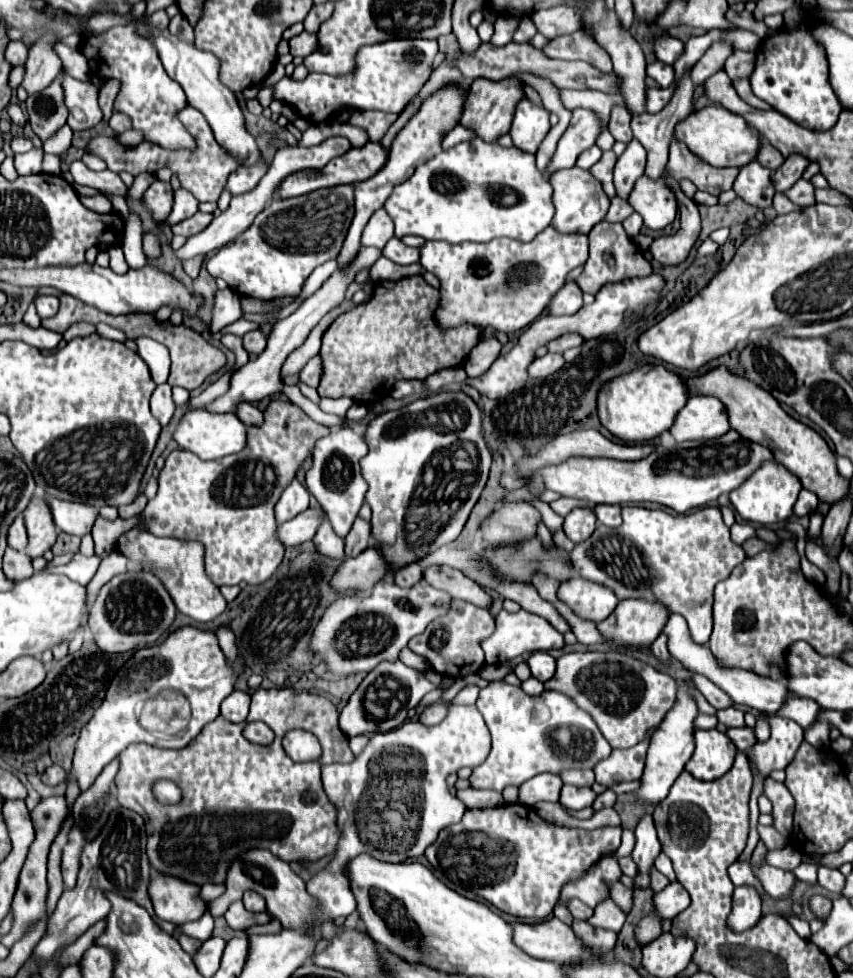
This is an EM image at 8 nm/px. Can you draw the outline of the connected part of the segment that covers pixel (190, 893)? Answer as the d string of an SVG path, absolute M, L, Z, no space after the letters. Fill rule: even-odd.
M156 873L150 877L150 899L154 913L162 921L188 923L204 915L208 905L200 897L200 887L188 881L182 881L172 875Z

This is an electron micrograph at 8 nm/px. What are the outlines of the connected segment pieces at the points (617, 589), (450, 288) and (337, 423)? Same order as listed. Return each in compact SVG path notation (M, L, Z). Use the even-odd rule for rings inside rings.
M622 507L622 525L620 527L606 527L606 525L598 525L596 531L582 543L574 545L574 551L570 553L570 559L572 559L572 565L574 569L578 571L578 575L582 575L584 579L588 581L594 581L602 587L610 587L614 591L614 595L618 597L618 601L624 601L624 599L648 599L648 601L660 601L670 613L680 613L686 621L688 621L688 627L690 627L690 633L694 637L696 643L708 643L710 639L710 633L712 633L712 599L714 599L714 587L718 581L724 581L730 571L740 565L744 559L746 559L746 553L742 549L742 545L736 545L732 539L730 539L730 529L724 525L722 521L722 515L720 515L720 509L718 507L704 507L704 509L698 509L694 513L684 513L684 515L672 515L672 513L666 513L662 509L644 509L644 507ZM636 551L640 553L642 561L636 559Z
M552 225L530 243L500 237L486 243L426 243L420 249L420 265L440 279L442 301L436 309L440 327L474 323L516 333L536 321L548 309L554 293L566 283L566 275L588 259L588 235L562 235Z
M360 247L358 253L356 253L356 257L354 257L344 269L336 269L336 271L322 283L322 287L302 303L302 307L300 307L296 313L292 313L288 319L278 321L278 323L274 325L272 335L268 337L266 349L264 349L254 361L248 361L244 367L240 367L240 369L232 375L230 391L228 391L226 395L218 397L216 401L212 401L210 405L206 405L206 409L208 409L208 411L214 411L214 413L228 413L228 411L234 411L234 405L236 405L236 403L244 403L244 401L252 403L252 401L260 401L260 399L264 399L264 397L270 397L270 395L274 395L274 393L284 393L294 405L302 407L308 415L314 415L314 417L318 415L318 423L328 425L328 427L342 427L342 425L346 423L346 417L338 417L338 415L328 415L328 413L324 413L316 403L312 403L310 399L306 399L306 397L300 393L298 385L286 385L286 383L282 381L282 377L280 377L280 369L282 369L286 357L306 341L306 337L308 337L308 333L314 329L314 325L316 325L328 311L332 311L334 307L338 307L338 305L342 303L344 293L346 293L348 285L354 281L354 277L356 277L362 269L370 269L370 267L376 263L376 259L378 259L380 255L382 255L382 249L378 249L378 247Z

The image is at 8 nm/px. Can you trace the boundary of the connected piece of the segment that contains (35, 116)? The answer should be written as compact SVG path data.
M64 71L46 89L42 89L40 93L30 95L26 99L26 109L30 113L28 121L34 129L34 133L42 141L46 141L56 129L60 129L68 117L68 109L64 105L62 77L64 77Z

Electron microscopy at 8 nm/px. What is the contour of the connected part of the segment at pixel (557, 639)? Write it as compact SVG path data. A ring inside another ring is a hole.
M500 611L496 615L496 631L482 641L482 649L486 653L486 663L494 665L494 663L504 663L504 661L512 661L524 653L534 653L534 651L552 651L552 649L562 649L564 643L564 635L560 631L556 631L546 619L528 613L528 611L518 611L518 613L508 613L508 611Z

